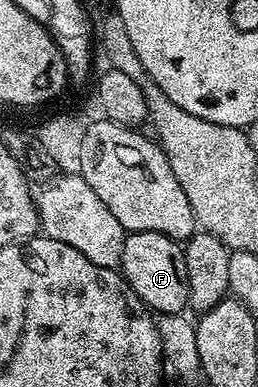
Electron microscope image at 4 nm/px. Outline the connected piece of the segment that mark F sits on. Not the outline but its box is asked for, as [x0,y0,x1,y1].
[119,231,188,315]

